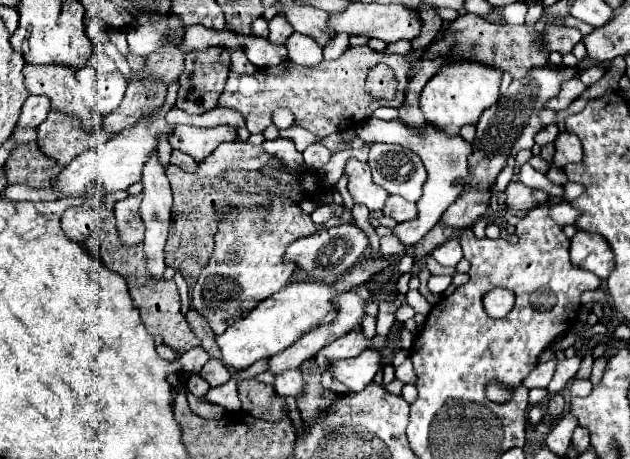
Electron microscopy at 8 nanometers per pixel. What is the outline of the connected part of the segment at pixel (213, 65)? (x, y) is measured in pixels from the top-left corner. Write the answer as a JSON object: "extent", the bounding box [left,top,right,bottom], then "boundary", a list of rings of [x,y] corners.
{"extent":[176,48,228,114],"boundary":[[[208,48],[204,52],[186,54],[186,68],[178,80],[180,90],[176,106],[180,110],[188,114],[204,114],[216,108],[228,78],[228,66],[222,60],[222,48]]]}

